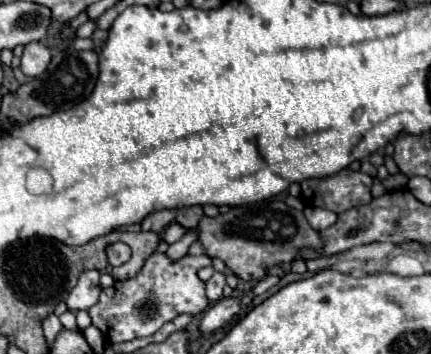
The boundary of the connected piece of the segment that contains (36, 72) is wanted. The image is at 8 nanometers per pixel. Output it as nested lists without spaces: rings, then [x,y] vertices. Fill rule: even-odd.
[[[30,42],[24,46],[24,54],[22,54],[22,72],[30,78],[40,76],[48,64],[50,64],[50,50],[42,44],[42,42]]]

